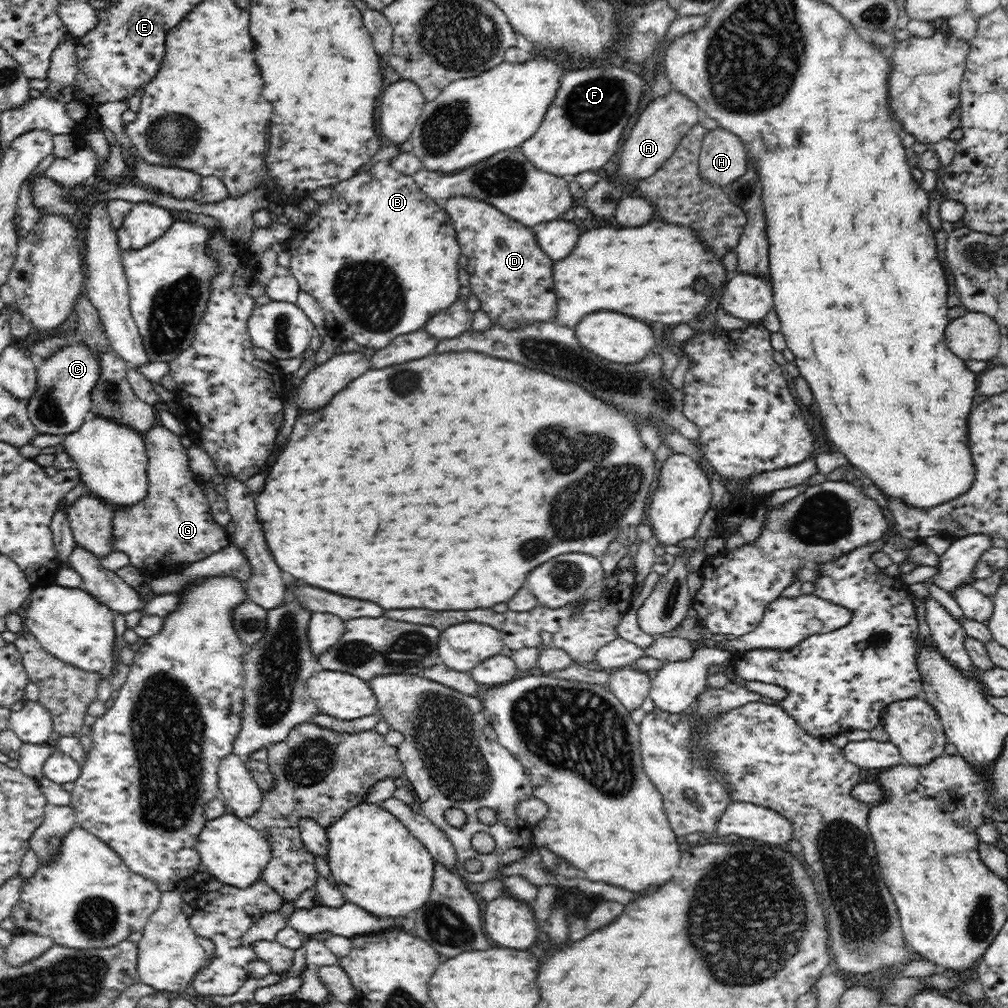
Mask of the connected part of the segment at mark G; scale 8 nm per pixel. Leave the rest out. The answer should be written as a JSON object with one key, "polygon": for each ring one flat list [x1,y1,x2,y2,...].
{"polygon":[[156,424,146,432,144,435,146,442,146,451,147,457,149,460,147,466,147,475,148,475,148,486,146,490,146,498,142,498,140,502,134,502,132,506,129,507,117,507,114,508,113,514,113,540,112,540,112,550,118,550,120,552,124,552,129,556,129,561,132,565,140,568,156,568,159,566,170,566,173,565,176,568,179,565,182,565,186,562,193,563,196,561,204,560,204,558,208,558,211,554,222,550,222,548,226,548,228,546,231,537,228,535,224,526,220,526,218,522,214,520,214,517,211,515,211,508,209,507,209,499,208,496,211,493,209,490,209,486,207,483,201,482,195,474,190,469,187,448,182,445,182,440,176,434,172,433,168,428,164,427,162,424]]}

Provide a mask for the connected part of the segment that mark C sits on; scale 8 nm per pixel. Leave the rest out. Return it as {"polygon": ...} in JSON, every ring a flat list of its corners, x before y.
{"polygon":[[78,338,78,343,60,346,36,368,34,394,26,403,30,420,39,434,60,436,76,432,91,415,91,392,101,377,102,353]]}

